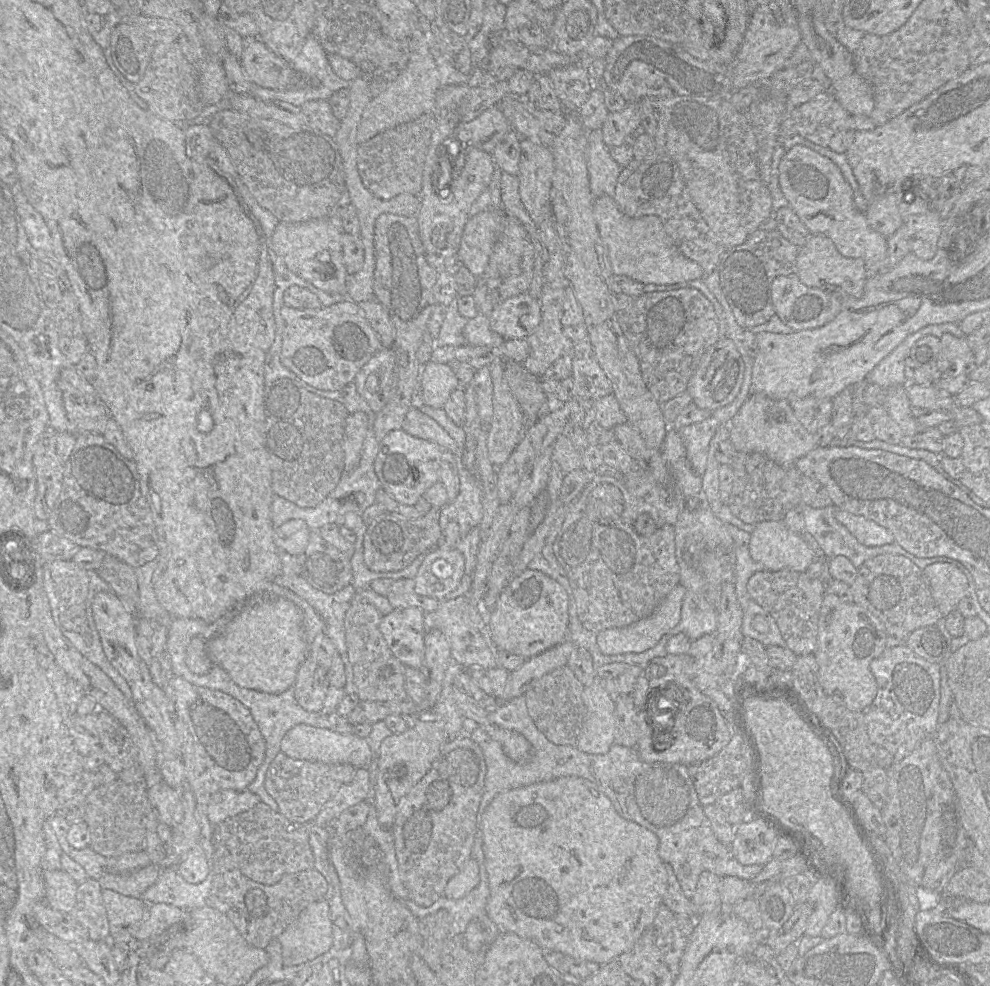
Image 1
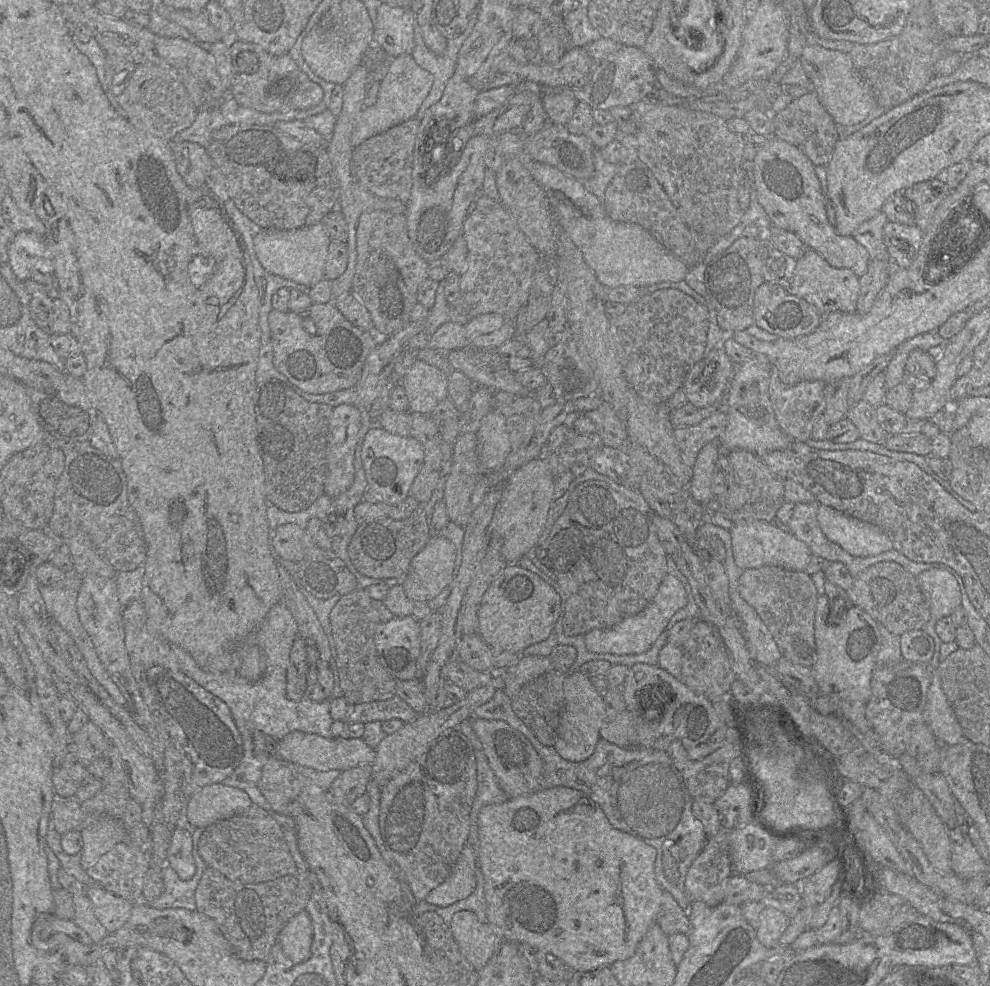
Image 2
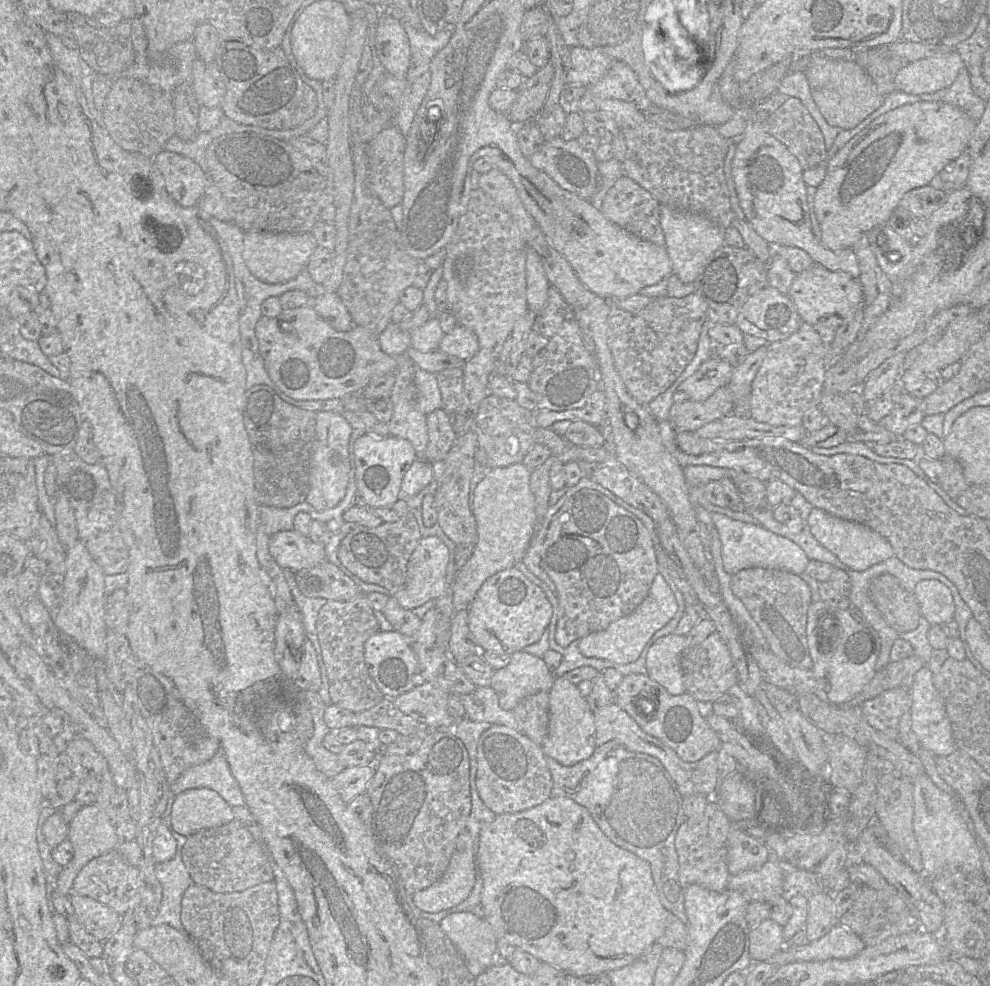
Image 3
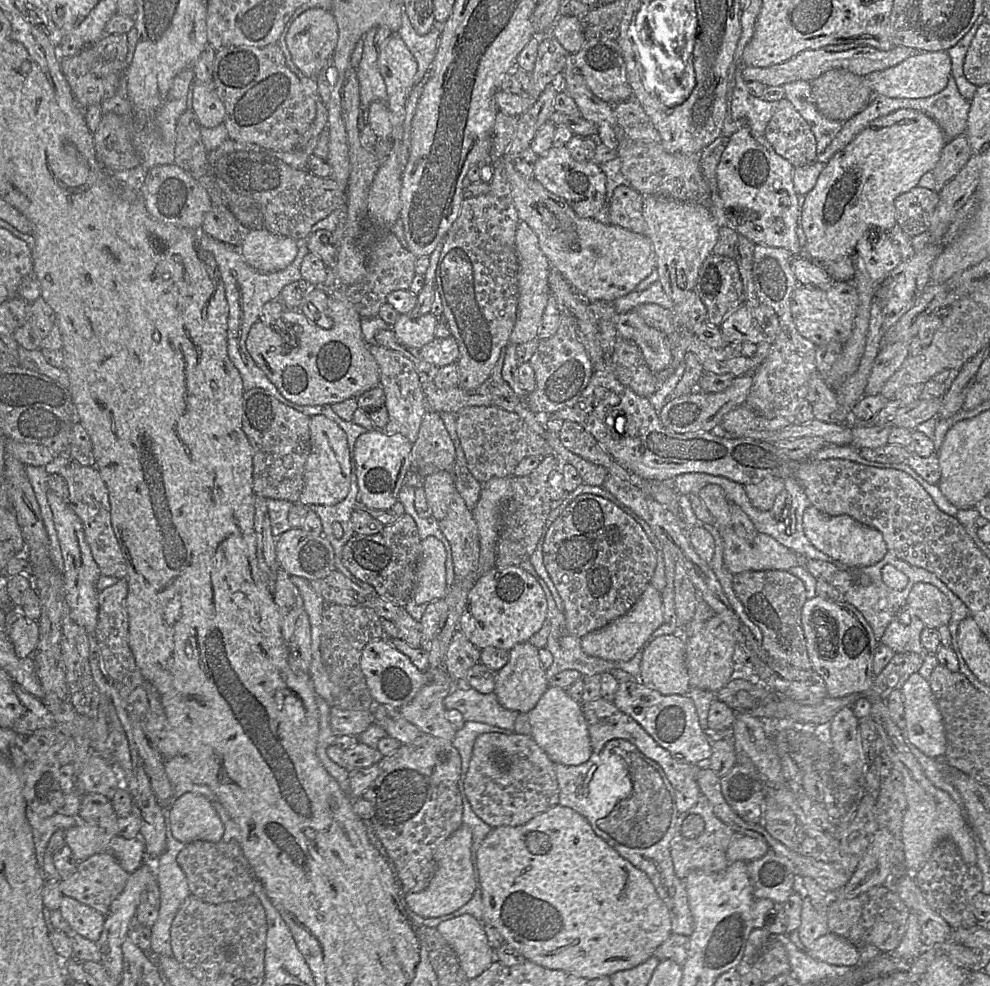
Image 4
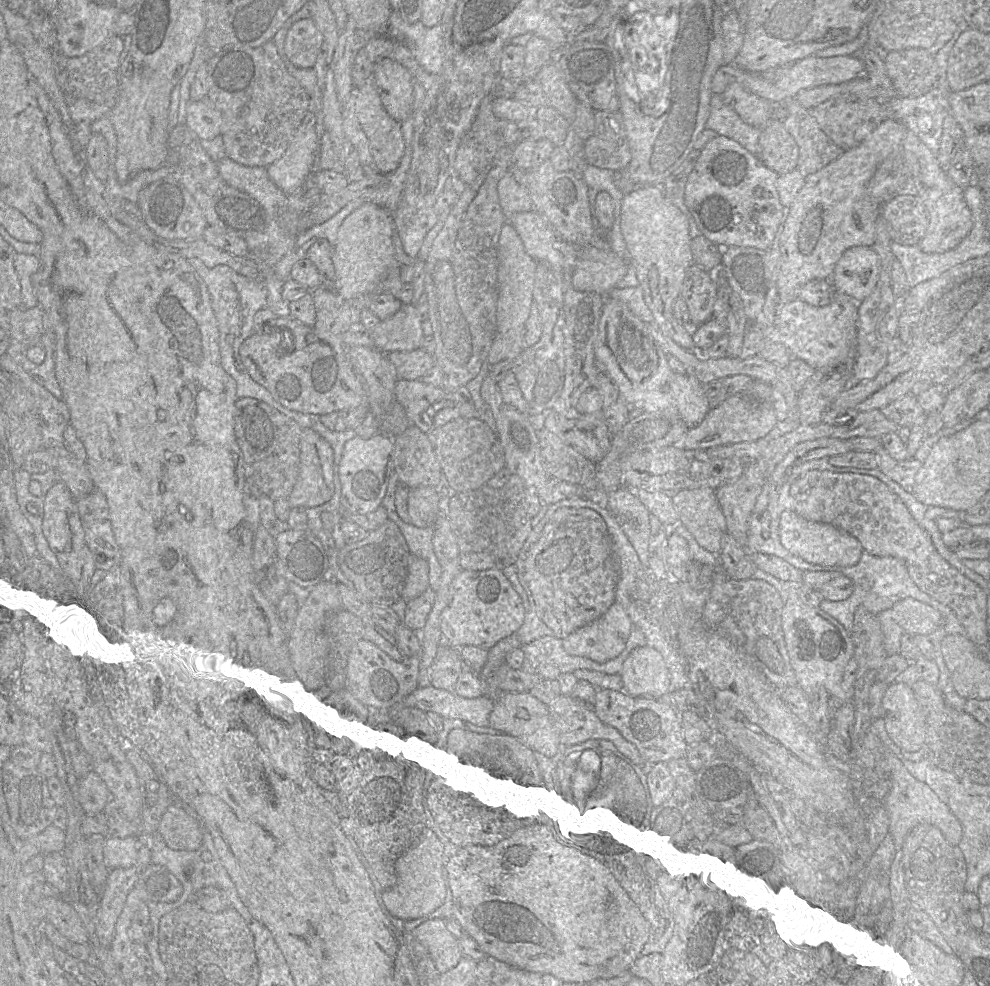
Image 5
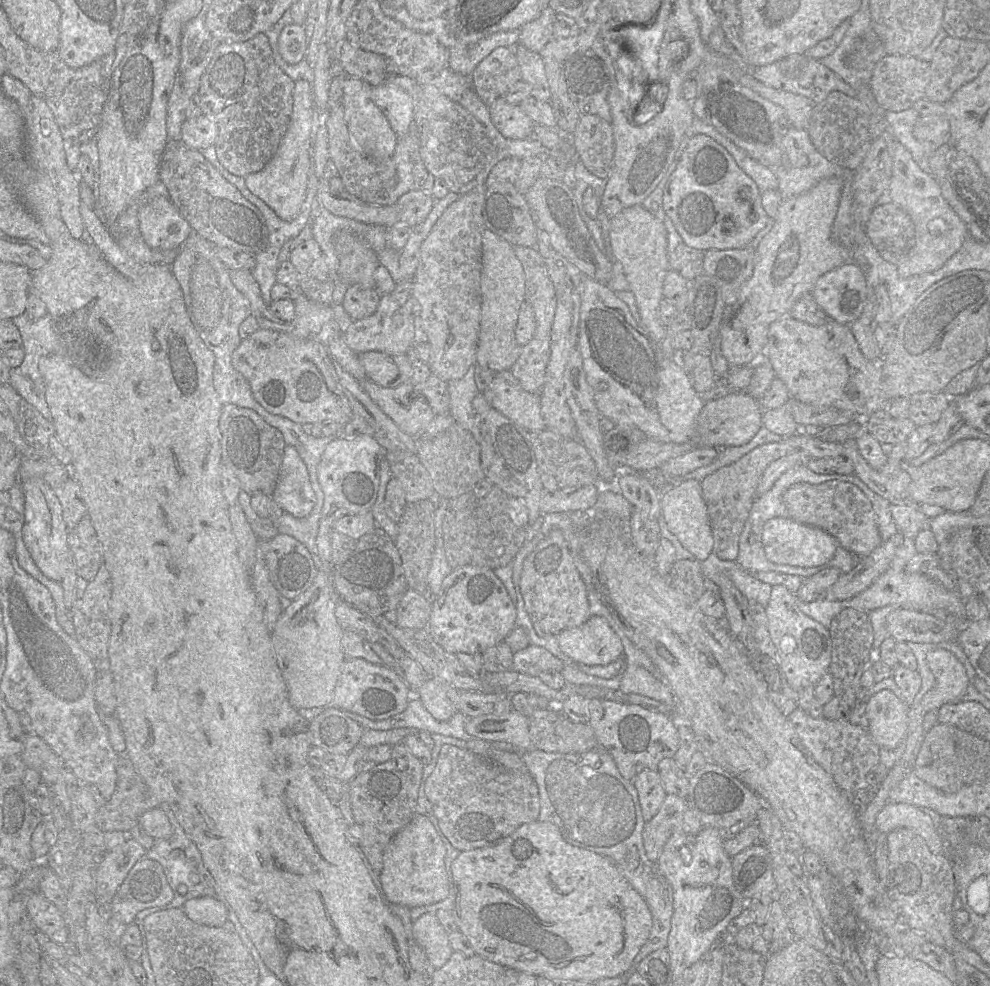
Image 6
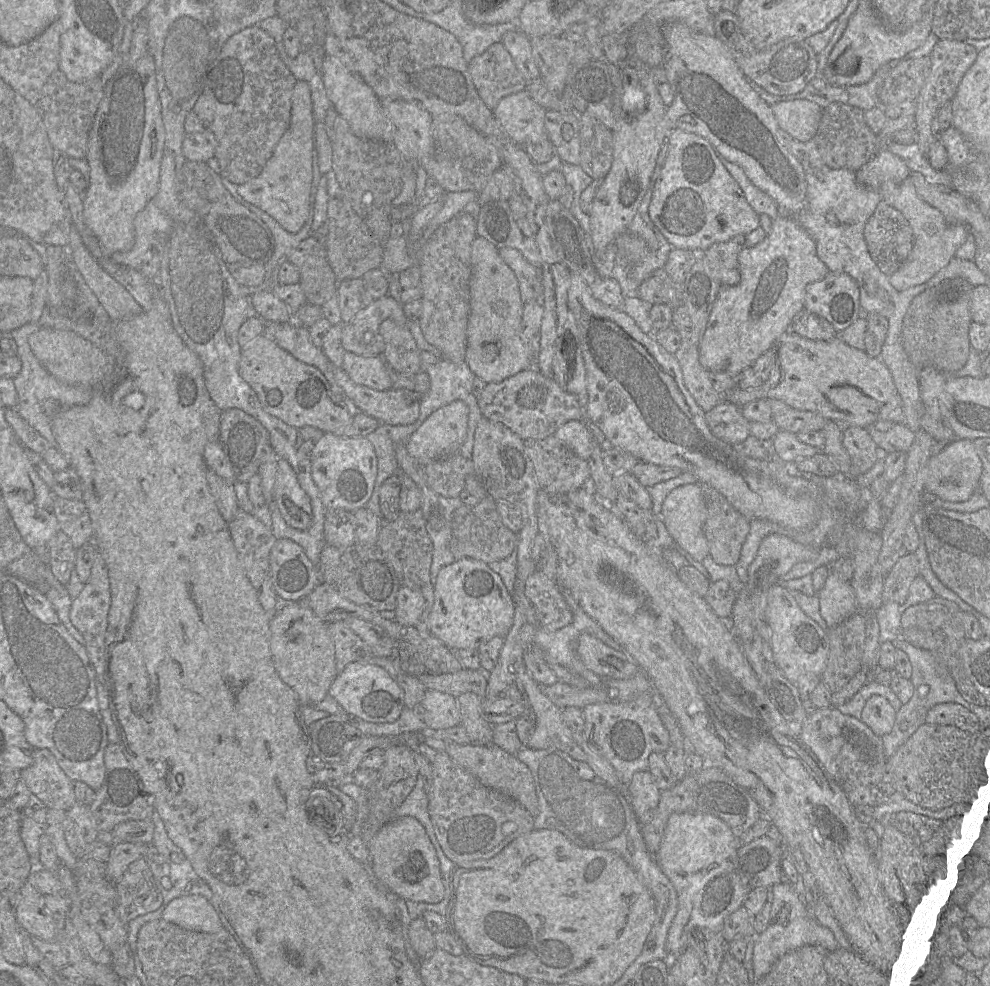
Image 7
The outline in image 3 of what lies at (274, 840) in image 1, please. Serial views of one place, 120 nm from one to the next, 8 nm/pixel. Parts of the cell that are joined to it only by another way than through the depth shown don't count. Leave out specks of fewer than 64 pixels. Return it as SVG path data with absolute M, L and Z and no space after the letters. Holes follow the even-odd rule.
M237 819L190 836L181 856L193 883L216 893L240 892L276 878L276 866L263 841L255 839Z

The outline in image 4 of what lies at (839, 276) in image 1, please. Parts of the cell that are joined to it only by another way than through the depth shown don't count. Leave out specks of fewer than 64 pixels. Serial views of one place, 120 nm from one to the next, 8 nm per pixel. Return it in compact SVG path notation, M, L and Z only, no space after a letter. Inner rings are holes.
M833 281L827 288L803 286L795 289L790 309L798 332L816 347L831 341L843 344L850 338L858 307L858 294L852 282Z

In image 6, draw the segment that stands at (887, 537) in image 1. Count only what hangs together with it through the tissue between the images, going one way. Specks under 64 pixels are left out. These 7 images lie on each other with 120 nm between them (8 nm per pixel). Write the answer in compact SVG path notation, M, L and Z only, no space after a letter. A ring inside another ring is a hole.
M774 518L765 526L762 536L766 557L775 564L798 567L820 567L826 565L840 546L824 529L814 528L792 518Z

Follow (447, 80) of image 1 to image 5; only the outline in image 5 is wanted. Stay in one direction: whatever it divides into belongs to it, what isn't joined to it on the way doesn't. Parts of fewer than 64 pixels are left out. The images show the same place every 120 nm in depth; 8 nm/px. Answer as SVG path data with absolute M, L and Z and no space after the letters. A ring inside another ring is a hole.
M391 12L389 34L402 40L417 62L428 72L440 74L445 61L445 26L426 27L422 21L406 22Z

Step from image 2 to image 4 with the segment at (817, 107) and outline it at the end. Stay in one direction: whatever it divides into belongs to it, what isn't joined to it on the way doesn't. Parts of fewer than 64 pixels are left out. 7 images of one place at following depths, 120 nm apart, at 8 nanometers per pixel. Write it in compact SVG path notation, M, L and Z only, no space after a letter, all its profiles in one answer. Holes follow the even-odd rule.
M786 98L779 101L764 136L774 151L795 168L817 161L815 136L807 121Z

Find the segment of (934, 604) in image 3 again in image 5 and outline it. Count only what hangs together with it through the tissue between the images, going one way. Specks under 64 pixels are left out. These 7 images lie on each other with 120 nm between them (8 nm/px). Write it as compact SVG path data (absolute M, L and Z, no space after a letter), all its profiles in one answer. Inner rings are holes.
M913 598L897 602L892 611L893 620L911 636L928 636L944 625L944 617L938 610Z

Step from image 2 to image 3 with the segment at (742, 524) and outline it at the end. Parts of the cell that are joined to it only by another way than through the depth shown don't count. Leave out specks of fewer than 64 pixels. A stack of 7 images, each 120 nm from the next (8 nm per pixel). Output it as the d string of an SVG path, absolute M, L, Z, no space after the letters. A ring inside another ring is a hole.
M710 512L712 525L716 528L721 541L721 555L724 570L733 575L746 568L760 567L781 569L796 575L804 573L809 559L792 540L775 534L758 523L735 520L725 514Z

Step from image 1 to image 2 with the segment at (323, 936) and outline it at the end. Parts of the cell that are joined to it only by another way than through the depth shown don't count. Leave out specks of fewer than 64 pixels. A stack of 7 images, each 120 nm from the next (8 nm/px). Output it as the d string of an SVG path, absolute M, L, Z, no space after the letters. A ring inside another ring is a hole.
M305 909L286 923L278 935L277 942L282 946L284 955L289 957L294 964L305 962L310 958L313 944L313 924Z

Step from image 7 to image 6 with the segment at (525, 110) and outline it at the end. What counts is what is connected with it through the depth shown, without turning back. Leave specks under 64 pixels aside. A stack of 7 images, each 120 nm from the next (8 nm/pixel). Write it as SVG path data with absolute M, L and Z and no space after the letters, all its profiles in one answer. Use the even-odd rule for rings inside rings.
M500 97L489 110L493 124L504 137L516 140L531 136L535 123L519 104L511 104L505 97Z

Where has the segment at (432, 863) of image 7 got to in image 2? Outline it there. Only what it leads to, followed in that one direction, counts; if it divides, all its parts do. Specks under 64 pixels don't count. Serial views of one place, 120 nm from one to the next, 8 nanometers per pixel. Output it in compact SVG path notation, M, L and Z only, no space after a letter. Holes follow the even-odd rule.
M470 826L470 836L449 877L433 889L425 902L447 907L469 897L476 889L476 869L479 849L479 827Z

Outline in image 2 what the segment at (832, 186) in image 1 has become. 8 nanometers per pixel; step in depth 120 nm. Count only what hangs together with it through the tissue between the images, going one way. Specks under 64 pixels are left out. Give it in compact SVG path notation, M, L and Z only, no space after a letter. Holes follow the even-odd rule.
M776 136L759 146L753 160L753 191L763 207L769 224L796 234L807 248L818 252L831 266L864 274L870 256L853 235L840 235L827 213L827 199L814 164L796 146Z

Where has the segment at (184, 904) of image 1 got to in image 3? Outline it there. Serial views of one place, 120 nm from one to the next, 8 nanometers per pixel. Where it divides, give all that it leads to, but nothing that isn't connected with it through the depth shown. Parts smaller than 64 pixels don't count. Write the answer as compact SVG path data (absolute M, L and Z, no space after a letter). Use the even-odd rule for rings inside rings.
M169 825L169 830L177 841L177 849L172 859L155 865L156 876L162 886L162 900L151 926L168 924L175 929L182 930L180 920L182 897L193 881L181 856L182 848L187 839L176 833L172 825Z

